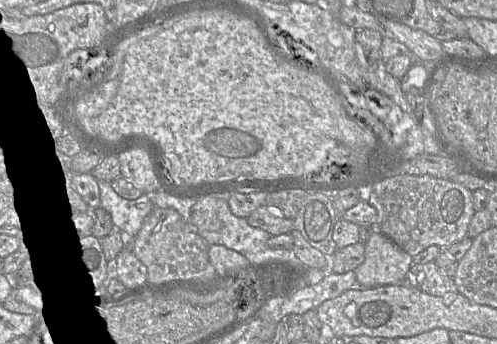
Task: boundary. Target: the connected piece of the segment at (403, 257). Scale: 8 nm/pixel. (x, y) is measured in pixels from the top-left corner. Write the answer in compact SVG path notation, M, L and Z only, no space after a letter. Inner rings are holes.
M376 230L365 243L365 259L354 272L365 287L406 283L413 257Z

